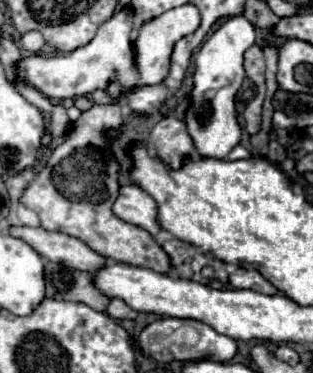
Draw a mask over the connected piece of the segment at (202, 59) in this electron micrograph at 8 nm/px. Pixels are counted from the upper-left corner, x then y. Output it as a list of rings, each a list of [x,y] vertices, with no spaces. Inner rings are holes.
[[[229,17],[225,23],[201,45],[195,57],[195,87],[191,93],[191,107],[187,109],[185,123],[195,141],[201,157],[225,159],[241,139],[241,129],[235,115],[235,93],[241,89],[245,79],[245,51],[255,45],[255,27],[243,17]]]

